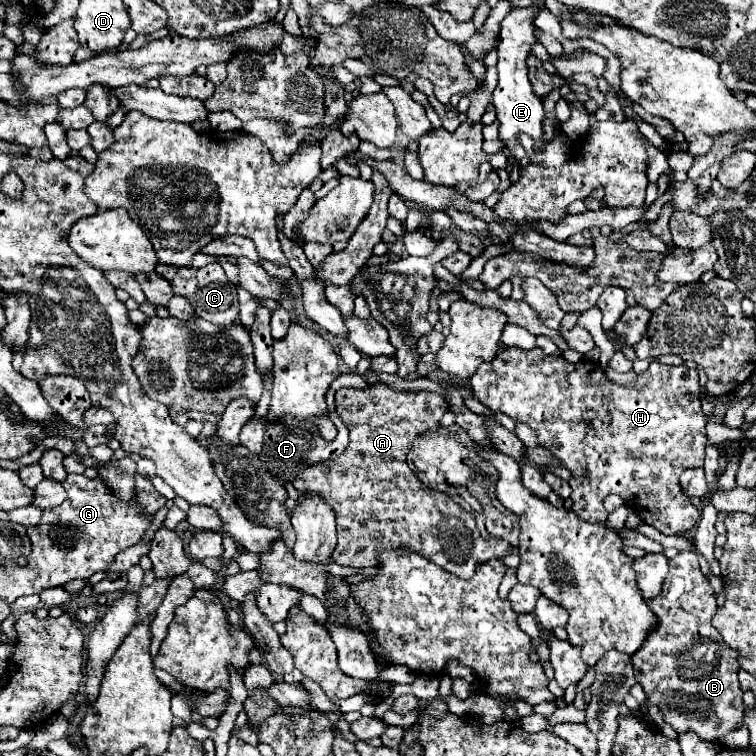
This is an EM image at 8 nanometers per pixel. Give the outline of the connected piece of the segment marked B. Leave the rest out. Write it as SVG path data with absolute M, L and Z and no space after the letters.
M690 539L690 543L690 551L680 551L668 561L670 571L664 579L662 593L648 601L648 607L658 617L658 625L630 659L636 681L646 693L646 703L660 709L664 723L676 733L694 731L704 741L720 741L744 723L744 703L738 681L740 655L726 647L710 621L714 615L714 589L700 571L694 539Z

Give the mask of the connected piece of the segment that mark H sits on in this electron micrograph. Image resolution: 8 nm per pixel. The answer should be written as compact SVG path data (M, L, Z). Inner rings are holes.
M502 349L492 363L482 363L476 375L470 379L474 397L490 407L492 411L502 411L514 419L514 423L526 423L538 437L538 443L548 449L554 457L562 461L566 469L572 471L572 511L588 523L604 523L608 511L602 501L610 493L618 493L624 503L634 509L644 523L656 527L664 535L680 535L690 531L700 517L700 511L690 503L688 495L680 489L680 475L690 467L704 465L706 447L706 417L700 409L700 385L698 371L686 365L672 367L662 363L650 363L650 367L638 375L636 383L630 387L620 387L612 383L598 363L582 359L572 365L566 363L560 353L544 355L542 349ZM620 413L620 425L606 423L606 415Z

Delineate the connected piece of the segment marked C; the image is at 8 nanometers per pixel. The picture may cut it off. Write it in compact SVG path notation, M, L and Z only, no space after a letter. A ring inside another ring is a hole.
M210 263L206 267L194 269L194 267L174 267L174 265L156 265L156 273L160 273L168 283L172 283L174 295L186 297L196 315L200 315L206 321L212 321L216 325L230 325L232 321L238 321L238 297L234 283L226 277L224 269L218 263Z

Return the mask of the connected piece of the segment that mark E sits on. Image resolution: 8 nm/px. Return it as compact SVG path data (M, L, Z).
M528 5L528 7L514 7L508 17L502 21L500 29L500 45L498 45L498 85L494 89L494 107L496 117L500 121L500 139L502 141L516 141L520 133L526 133L532 137L534 145L546 145L544 141L544 107L542 99L538 99L532 91L530 79L528 79L528 65L526 59L532 55L530 49L538 39L534 37L534 31L538 29L534 25L534 19L538 17L540 7Z

